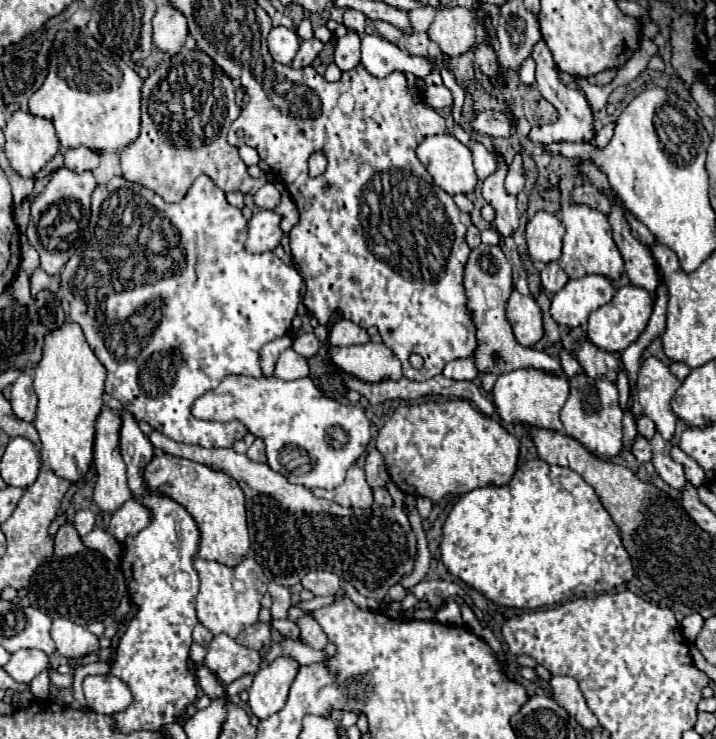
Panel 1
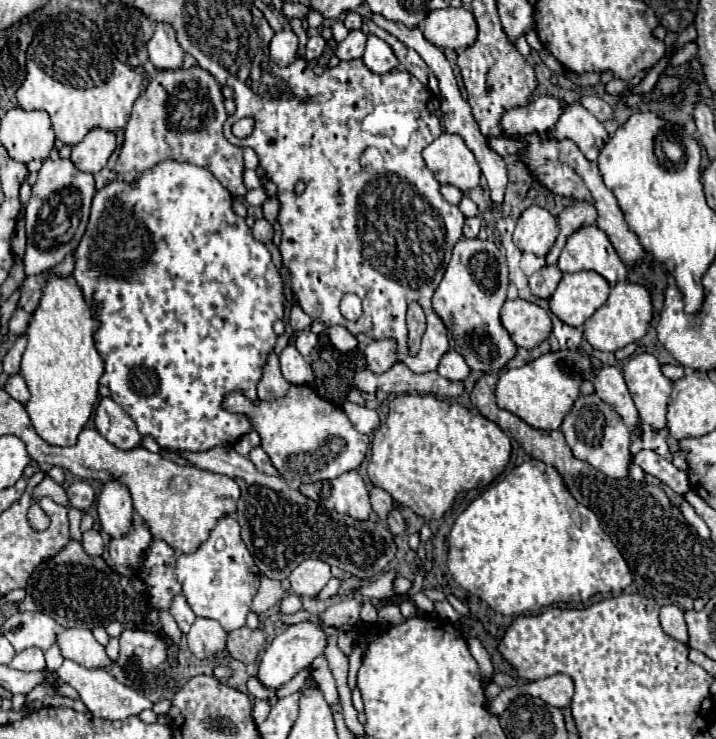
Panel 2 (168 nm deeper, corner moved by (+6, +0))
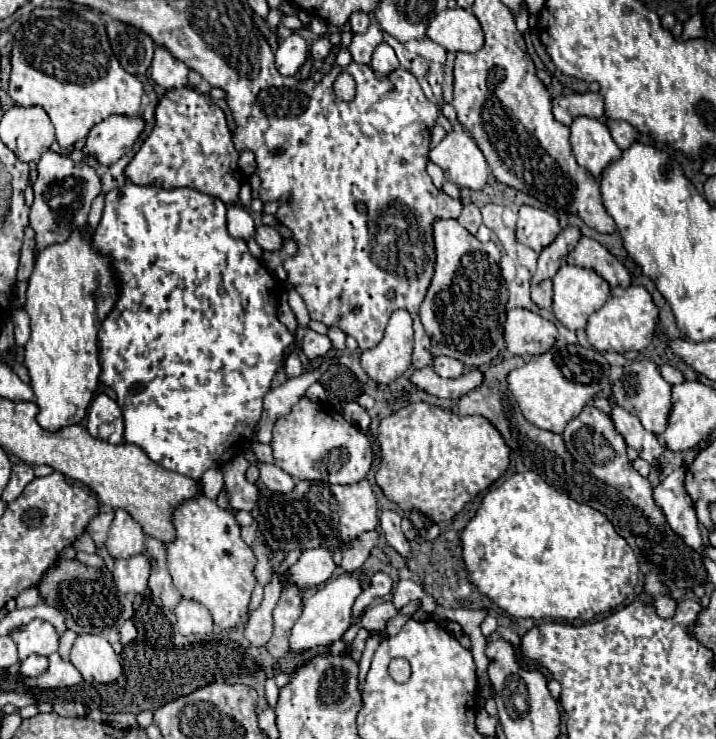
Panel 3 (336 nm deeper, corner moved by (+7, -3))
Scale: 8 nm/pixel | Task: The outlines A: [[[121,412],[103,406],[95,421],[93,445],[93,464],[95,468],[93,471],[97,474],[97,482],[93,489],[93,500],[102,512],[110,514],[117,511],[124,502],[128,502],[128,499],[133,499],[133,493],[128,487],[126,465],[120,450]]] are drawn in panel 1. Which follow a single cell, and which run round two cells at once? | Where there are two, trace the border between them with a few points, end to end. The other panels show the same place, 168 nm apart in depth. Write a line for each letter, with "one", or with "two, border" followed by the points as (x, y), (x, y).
A: one

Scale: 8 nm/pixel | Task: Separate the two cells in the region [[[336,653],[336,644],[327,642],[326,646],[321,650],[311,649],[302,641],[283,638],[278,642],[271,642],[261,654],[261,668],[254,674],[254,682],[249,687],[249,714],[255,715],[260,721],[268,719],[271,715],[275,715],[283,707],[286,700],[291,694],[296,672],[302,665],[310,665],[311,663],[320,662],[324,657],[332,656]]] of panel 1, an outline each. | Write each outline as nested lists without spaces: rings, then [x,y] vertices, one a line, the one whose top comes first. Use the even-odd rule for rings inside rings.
[[[283,638],[278,642],[271,642],[261,654],[261,668],[268,667],[279,657],[289,657],[297,661],[301,666],[320,662],[324,657],[332,656],[336,653],[336,644],[327,642],[321,650],[311,649],[302,641]]]
[[[279,657],[268,667],[260,668],[249,687],[249,714],[264,721],[285,707],[300,667],[289,657]]]

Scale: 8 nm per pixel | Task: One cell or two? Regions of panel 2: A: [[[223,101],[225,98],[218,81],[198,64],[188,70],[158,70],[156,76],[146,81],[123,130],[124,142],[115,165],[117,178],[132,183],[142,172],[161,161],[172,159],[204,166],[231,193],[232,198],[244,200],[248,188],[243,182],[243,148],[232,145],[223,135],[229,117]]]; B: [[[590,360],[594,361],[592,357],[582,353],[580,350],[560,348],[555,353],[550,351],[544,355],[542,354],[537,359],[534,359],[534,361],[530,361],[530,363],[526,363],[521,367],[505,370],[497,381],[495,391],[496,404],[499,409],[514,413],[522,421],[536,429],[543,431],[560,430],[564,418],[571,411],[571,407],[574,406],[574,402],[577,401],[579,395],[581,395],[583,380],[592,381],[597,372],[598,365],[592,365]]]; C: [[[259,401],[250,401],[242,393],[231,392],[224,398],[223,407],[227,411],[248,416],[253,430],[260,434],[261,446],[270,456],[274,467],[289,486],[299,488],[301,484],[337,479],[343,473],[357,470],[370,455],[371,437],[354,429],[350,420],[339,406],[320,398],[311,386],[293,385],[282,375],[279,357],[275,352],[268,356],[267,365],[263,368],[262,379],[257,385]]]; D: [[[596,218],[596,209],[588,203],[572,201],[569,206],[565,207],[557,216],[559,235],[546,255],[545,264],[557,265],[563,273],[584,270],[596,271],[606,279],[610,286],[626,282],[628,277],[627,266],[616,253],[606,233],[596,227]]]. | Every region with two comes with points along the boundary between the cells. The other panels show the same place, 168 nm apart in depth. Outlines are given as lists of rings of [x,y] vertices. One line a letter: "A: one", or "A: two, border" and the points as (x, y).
A: one
B: one
C: two, border (293, 385), (280, 398), (259, 400)
D: two, border (594, 225), (590, 224), (578, 228), (566, 240), (558, 256), (557, 264)

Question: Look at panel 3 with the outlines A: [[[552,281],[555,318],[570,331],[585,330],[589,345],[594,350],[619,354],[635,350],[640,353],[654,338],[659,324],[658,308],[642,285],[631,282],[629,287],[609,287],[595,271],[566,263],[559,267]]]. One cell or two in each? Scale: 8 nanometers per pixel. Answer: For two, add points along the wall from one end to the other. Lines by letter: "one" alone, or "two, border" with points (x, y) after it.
A: two, border (610, 287), (604, 303), (587, 319), (585, 329)

